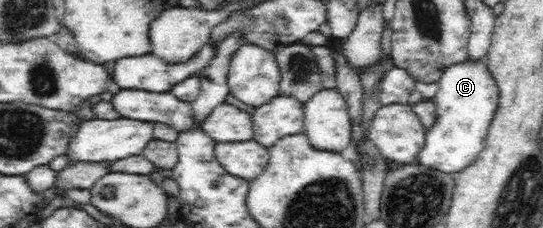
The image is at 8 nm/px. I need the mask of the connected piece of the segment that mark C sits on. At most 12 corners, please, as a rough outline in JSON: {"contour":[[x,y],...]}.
{"contour":[[485,59],[443,70],[415,163],[455,175],[485,148],[499,89]]}

